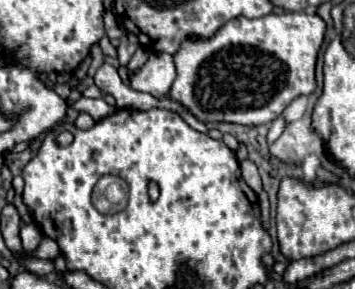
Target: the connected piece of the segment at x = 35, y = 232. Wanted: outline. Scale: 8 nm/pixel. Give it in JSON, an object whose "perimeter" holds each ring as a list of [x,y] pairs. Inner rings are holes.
{"perimeter":[[[22,224],[20,226],[20,240],[26,252],[34,252],[42,240],[42,232],[36,224]]]}

